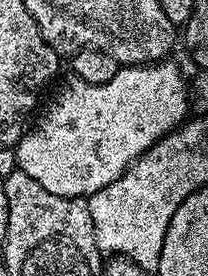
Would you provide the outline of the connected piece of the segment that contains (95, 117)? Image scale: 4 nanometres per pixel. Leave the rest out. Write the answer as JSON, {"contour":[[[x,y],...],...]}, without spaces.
{"contour":[[[170,62],[148,63],[140,67],[123,66],[116,77],[104,85],[67,78],[67,83],[60,84],[58,92],[47,101],[46,108],[44,103],[42,116],[41,111],[37,116],[38,124],[36,119],[16,144],[17,170],[28,173],[32,181],[40,181],[40,185],[44,185],[48,193],[56,193],[56,197],[80,199],[112,185],[112,181],[120,178],[147,149],[171,131],[177,131],[191,114],[192,95],[190,91],[186,92],[186,79],[181,69]]]}

